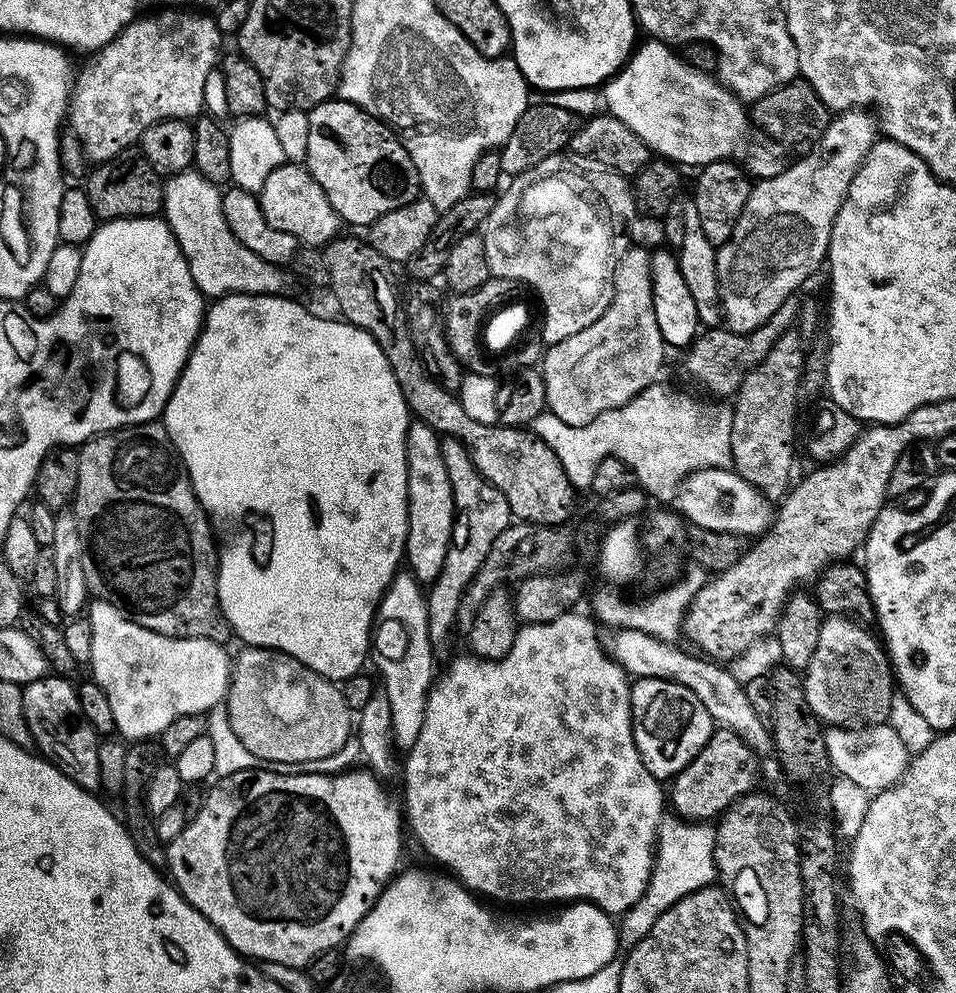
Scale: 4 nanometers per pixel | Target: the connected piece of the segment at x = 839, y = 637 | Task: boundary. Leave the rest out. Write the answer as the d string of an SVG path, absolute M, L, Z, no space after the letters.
M851 615L821 619L818 646L802 676L809 711L828 726L859 728L883 724L892 712L894 673L887 651L860 624L863 623Z

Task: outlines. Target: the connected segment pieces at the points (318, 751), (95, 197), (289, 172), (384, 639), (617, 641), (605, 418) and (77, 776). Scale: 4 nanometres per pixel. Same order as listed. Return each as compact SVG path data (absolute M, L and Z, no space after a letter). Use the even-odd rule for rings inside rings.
M244 646L239 650L241 652L238 653L237 656L235 653L234 659L231 661L232 679L228 686L226 707L228 709L230 730L234 730L235 736L238 737L238 742L242 742L242 746L246 746L249 757L286 763L313 762L314 759L326 758L329 754L334 754L334 750L339 750L342 746L342 742L346 742L353 735L354 713L346 706L346 698L342 698L339 687L337 687L333 681L326 679L322 674L318 674L314 670L310 670L310 666L298 662L298 658L294 658L285 652L275 652L273 648Z
M121 154L105 164L96 164L93 169L93 172L91 169L86 176L86 191L97 221L154 216L163 209L165 181L149 166L144 156Z
M282 163L262 186L258 194L260 209L277 230L286 230L286 234L294 234L301 245L309 248L323 249L331 240L342 232L342 221L339 214L330 206L330 198L326 198L326 190L318 186L318 182L308 173L307 167Z
M397 574L384 592L380 605L376 608L370 652L371 663L376 663L376 668L384 679L382 691L390 702L395 747L401 748L400 750L412 748L414 742L418 742L422 718L426 718L428 689L434 683L434 653L428 633L428 602L425 589L415 576Z
M618 628L611 633L612 637L606 640L606 651L613 660L617 660L629 677L643 678L653 676L659 680L674 680L686 686L694 694L698 694L698 702L706 706L710 718L721 728L729 728L738 738L742 738L758 754L773 751L772 734L769 725L758 714L746 698L746 690L741 677L731 672L731 667L723 663L705 658L691 651L683 652L672 642L656 640L648 634L638 630ZM692 655L692 656L691 656Z
M660 382L650 385L630 402L614 410L603 411L586 426L570 426L545 410L534 418L529 429L550 446L575 489L589 489L600 461L616 457L630 466L635 481L653 501L670 504L680 481L690 473L700 469L731 467L733 410L726 402L716 402L718 404L708 410L696 399L684 394L678 395L675 402L662 385Z
M49 674L38 678L34 682L23 685L24 693L22 694L22 714L26 714L26 726L30 726L30 734L32 735L33 745L38 749L39 755L43 756L45 760L49 760L55 768L62 774L66 774L75 784L82 786L87 792L95 793L100 788L99 780L99 766L98 766L98 748L100 740L98 733L94 730L94 726L90 726L90 722L86 722L86 714L82 714L82 706L78 702L78 694L76 693L77 685L71 684L71 679L65 678L60 674Z

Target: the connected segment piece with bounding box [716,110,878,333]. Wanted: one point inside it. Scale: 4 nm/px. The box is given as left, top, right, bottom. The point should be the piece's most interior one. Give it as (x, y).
(782, 235)

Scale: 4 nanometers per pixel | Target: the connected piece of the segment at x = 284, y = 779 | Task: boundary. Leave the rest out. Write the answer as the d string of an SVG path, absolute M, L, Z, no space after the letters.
M249 766L234 770L228 776L219 777L216 785L208 792L204 805L189 819L188 824L166 848L166 868L171 883L210 923L226 938L226 942L245 958L256 962L278 962L285 966L303 969L316 956L339 949L351 936L352 931L362 922L362 918L372 909L372 903L380 896L388 881L397 875L396 863L400 860L401 811L392 805L388 792L381 781L371 771L338 772L334 776L326 774L299 774L294 777L272 774L268 770Z

